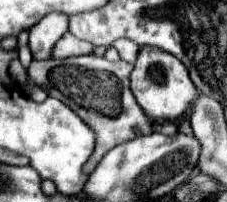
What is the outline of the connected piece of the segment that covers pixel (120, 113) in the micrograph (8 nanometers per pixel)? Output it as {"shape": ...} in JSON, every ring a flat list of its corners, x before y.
{"shape":[[93,54,65,58,65,60,49,58,43,62,33,60,27,72,39,88,43,88,51,98,57,98,65,106,69,106,95,132,95,138,97,138,95,150,89,156,87,164,83,166,83,174,91,174,99,164,99,160,105,156,105,152,121,142,127,142,127,140,133,140,135,136,151,134,151,132,161,132,161,134,177,132,175,122,151,122,151,118,143,114,141,106,137,106,129,90,129,82,127,82,129,62,125,60,109,62]]}

